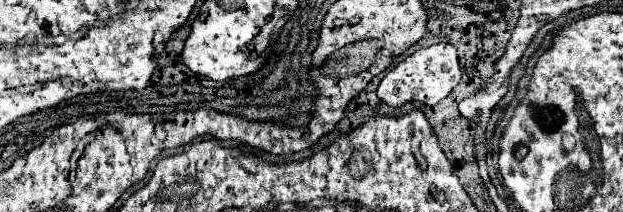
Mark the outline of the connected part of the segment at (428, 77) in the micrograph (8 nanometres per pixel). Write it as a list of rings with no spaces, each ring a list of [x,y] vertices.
[[[440,42],[432,44],[428,48],[420,48],[414,54],[406,56],[400,64],[396,64],[380,82],[376,94],[382,102],[390,106],[400,106],[410,100],[420,100],[428,106],[438,104],[442,98],[446,98],[452,88],[460,82],[460,66],[458,66],[458,50],[452,44]]]

